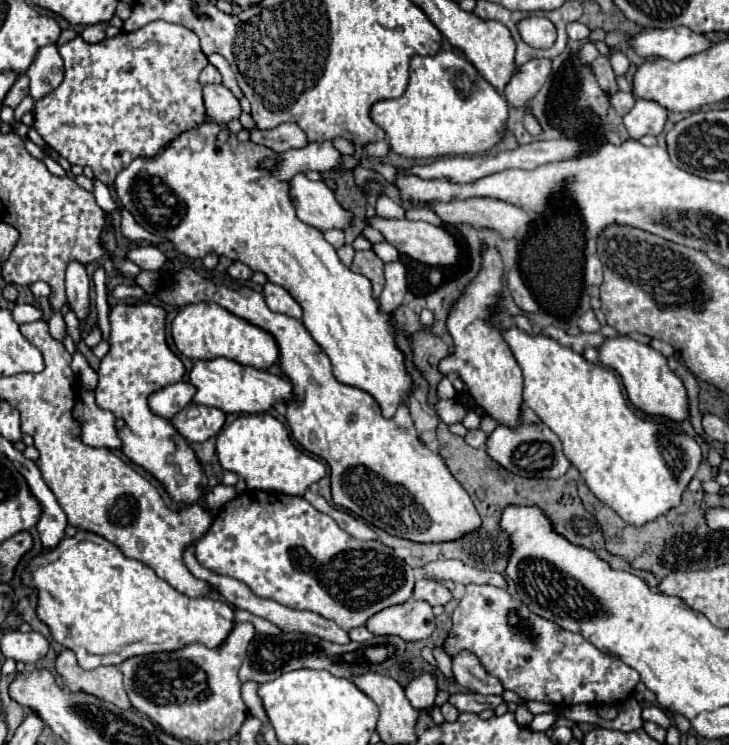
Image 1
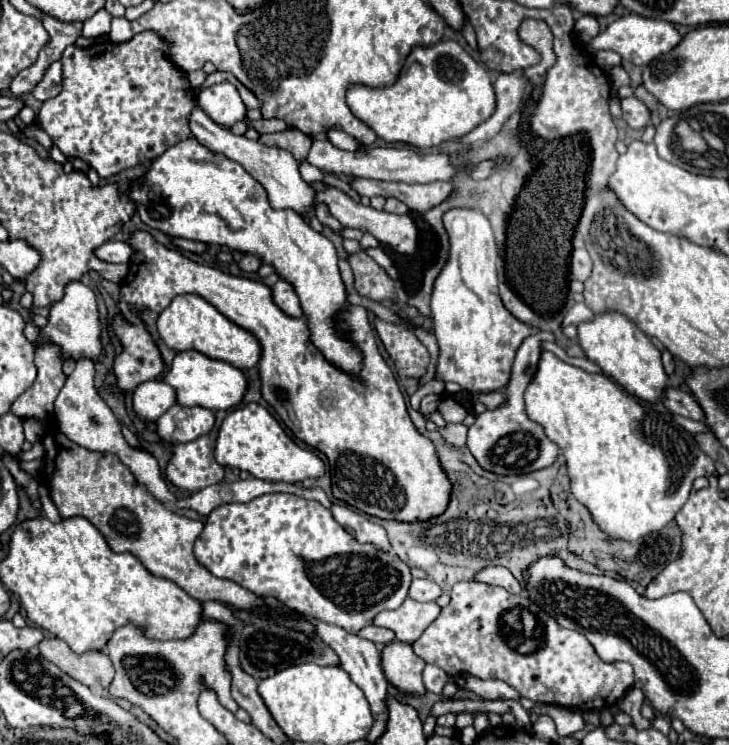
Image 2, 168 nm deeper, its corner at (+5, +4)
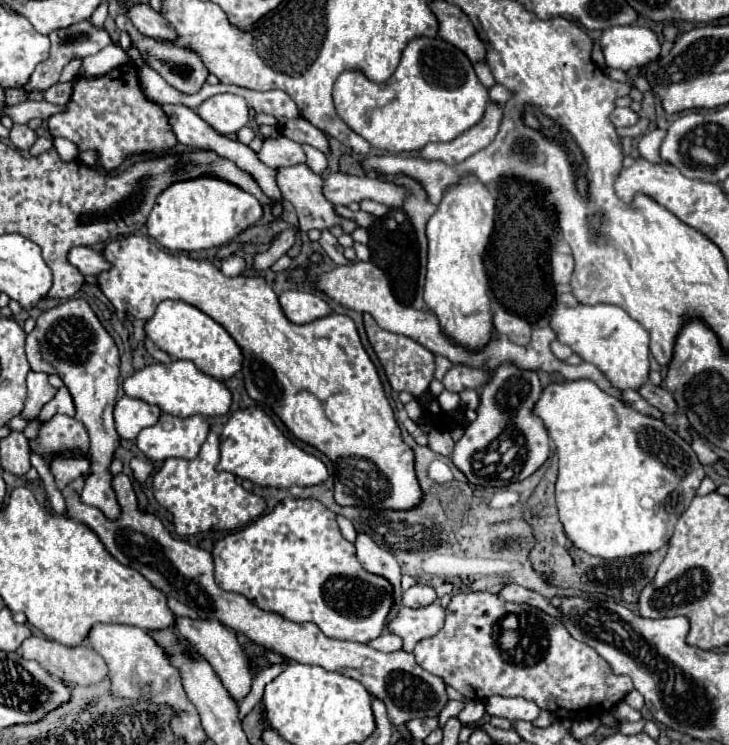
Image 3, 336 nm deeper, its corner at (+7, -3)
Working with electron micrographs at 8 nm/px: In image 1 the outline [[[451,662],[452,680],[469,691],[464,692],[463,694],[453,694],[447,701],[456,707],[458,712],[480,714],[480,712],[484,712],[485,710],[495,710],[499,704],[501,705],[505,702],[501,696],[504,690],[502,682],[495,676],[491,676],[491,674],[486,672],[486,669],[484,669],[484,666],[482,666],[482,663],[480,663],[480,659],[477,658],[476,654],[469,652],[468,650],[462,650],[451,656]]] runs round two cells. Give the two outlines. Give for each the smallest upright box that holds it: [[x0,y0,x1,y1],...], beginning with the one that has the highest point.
[[451,650,504,695],[447,692,504,714]]

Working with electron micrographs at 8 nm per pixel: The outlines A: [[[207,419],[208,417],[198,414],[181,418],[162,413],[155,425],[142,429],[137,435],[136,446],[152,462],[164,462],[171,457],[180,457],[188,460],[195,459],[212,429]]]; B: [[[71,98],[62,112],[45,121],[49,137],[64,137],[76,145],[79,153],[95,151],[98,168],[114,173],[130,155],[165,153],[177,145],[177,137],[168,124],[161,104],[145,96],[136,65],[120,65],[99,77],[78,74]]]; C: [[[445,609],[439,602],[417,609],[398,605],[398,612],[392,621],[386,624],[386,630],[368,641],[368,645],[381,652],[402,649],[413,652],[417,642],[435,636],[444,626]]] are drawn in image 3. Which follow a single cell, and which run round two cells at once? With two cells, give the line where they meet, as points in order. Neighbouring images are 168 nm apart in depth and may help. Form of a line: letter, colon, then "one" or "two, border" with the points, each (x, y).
A: one
B: one
C: two, border (385, 630), (396, 634), (401, 640), (402, 647)

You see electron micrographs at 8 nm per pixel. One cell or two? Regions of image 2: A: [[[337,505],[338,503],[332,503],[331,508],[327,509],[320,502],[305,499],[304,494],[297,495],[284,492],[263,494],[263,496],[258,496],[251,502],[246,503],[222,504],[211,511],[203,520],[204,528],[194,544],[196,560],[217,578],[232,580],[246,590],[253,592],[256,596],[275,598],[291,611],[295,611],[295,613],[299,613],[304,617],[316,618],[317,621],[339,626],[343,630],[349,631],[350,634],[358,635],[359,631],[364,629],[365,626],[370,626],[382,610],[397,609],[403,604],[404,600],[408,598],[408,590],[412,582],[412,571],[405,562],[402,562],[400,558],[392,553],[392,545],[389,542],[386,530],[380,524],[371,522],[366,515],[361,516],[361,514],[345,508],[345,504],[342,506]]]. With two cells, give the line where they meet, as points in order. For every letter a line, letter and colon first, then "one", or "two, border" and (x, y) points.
A: two, border (330, 509), (334, 519), (360, 543), (369, 543), (382, 552), (391, 553)

